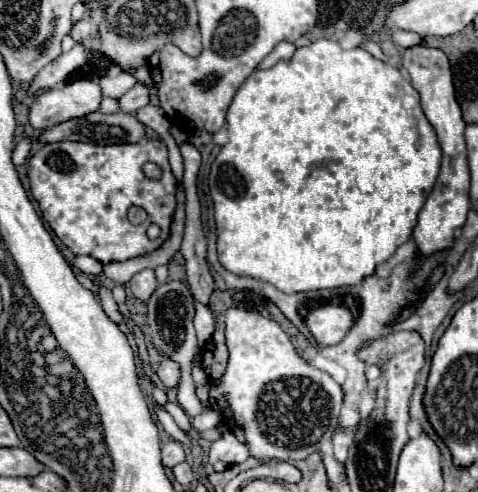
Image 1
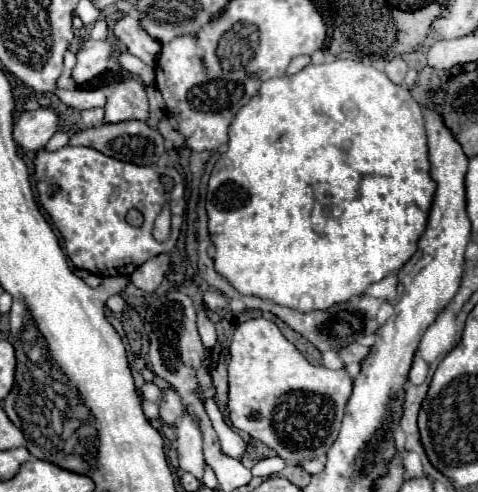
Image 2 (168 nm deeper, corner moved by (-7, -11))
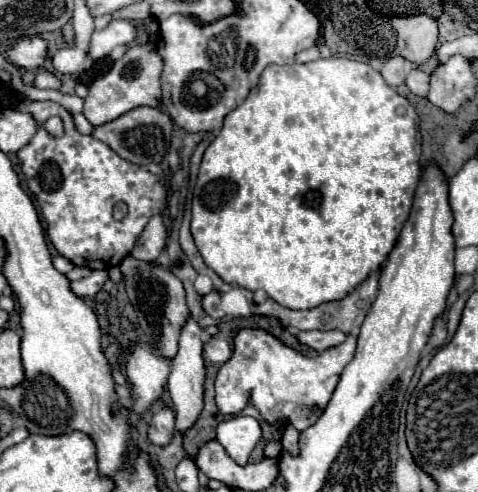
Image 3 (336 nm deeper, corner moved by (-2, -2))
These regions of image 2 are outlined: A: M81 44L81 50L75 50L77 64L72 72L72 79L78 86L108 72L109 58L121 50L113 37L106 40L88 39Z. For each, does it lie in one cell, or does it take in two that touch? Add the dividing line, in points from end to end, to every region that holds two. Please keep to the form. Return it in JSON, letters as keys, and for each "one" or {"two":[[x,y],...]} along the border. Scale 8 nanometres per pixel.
{"A":"one"}

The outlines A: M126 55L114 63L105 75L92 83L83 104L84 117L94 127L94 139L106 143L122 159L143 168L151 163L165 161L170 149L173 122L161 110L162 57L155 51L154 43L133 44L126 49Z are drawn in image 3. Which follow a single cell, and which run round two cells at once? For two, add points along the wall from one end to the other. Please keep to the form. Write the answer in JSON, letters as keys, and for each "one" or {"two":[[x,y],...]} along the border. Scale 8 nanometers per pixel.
{"A":{"two":[[159,107],[136,106],[112,120],[94,127]]}}

